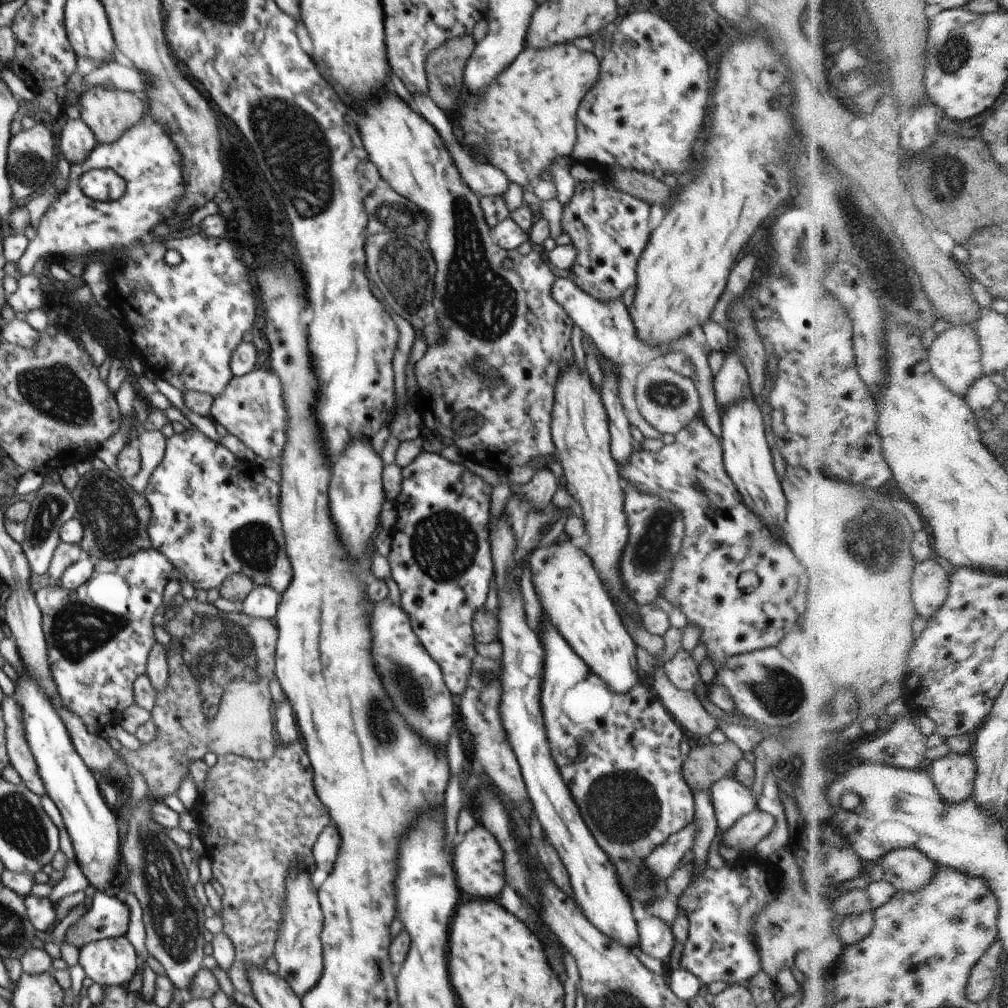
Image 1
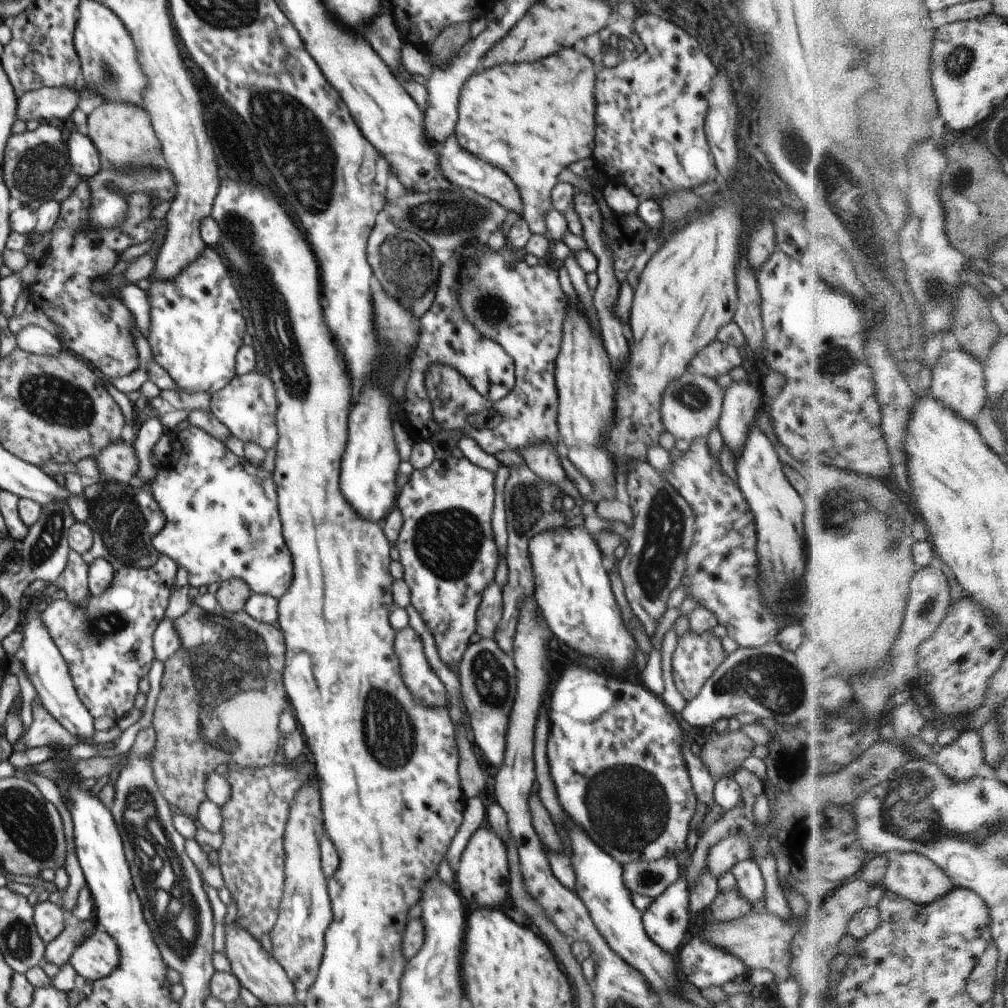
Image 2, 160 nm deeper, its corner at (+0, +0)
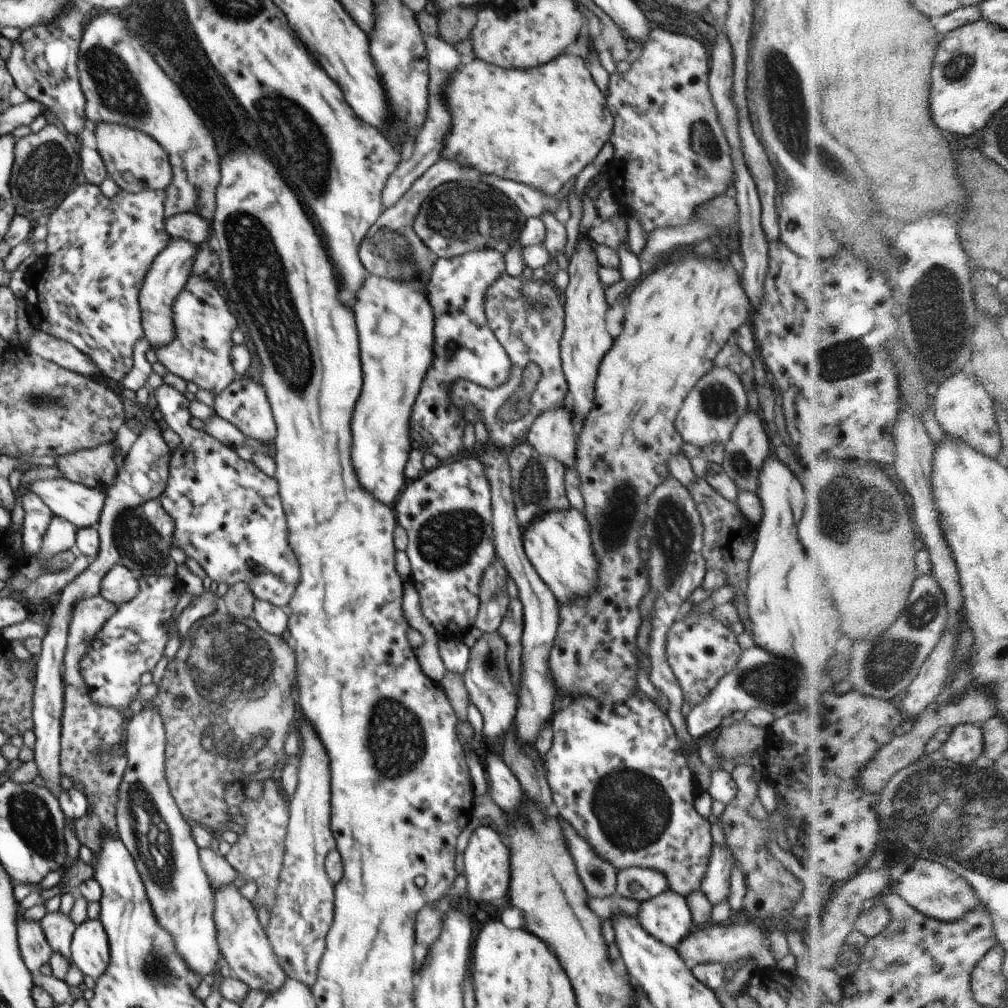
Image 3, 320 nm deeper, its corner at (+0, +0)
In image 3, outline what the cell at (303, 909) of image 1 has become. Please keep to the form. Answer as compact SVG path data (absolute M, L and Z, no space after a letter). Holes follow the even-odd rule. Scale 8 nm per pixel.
M303 718L297 727L302 735L300 744L300 762L297 775L296 792L288 800L289 820L284 840L283 866L276 890L276 902L270 910L270 922L266 926L265 934L276 954L280 966L286 972L287 978L292 978L306 984L308 988L314 985L318 974L318 966L326 949L326 936L332 925L335 914L334 885L331 884L325 870L328 852L336 849L336 842L330 828L330 760L324 752L324 744L316 736L314 728Z

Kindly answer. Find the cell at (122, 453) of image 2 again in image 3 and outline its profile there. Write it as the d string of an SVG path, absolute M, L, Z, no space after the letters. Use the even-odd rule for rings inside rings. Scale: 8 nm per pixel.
M114 443L98 446L96 449L80 450L74 454L60 455L56 468L64 479L82 484L88 488L106 490L114 484L120 463L117 462Z

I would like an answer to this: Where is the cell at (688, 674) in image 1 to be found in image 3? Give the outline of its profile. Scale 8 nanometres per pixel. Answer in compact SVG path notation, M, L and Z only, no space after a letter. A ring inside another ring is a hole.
M690 612L689 615L677 619L670 626L666 638L668 664L680 684L683 701L692 706L702 702L712 692L712 688L716 688L720 678L736 667L742 652L736 634L722 622L712 618L708 612L700 616Z

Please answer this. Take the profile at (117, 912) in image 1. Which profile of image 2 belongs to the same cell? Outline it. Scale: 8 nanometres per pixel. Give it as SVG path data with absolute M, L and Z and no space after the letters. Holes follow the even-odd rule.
M91 919L84 920L76 926L66 926L52 942L46 944L44 961L67 970L72 952L99 928L97 922L92 922Z

